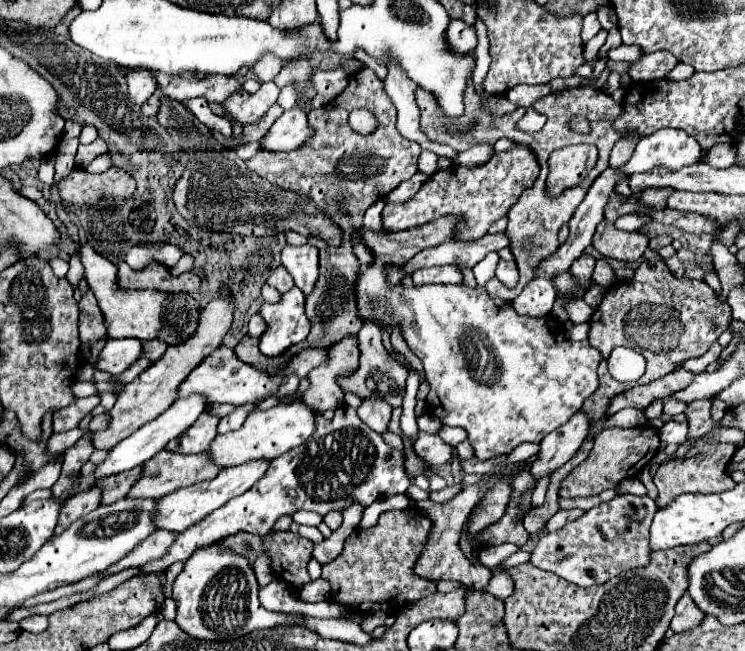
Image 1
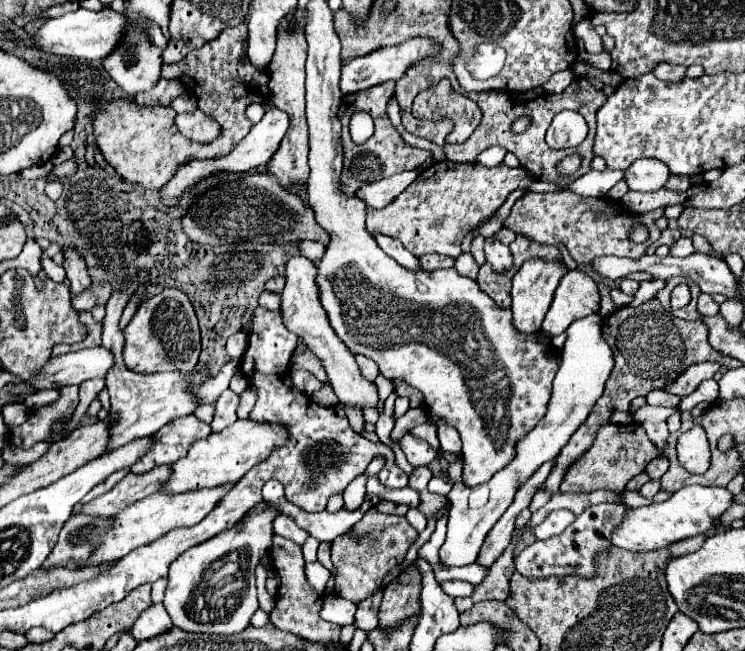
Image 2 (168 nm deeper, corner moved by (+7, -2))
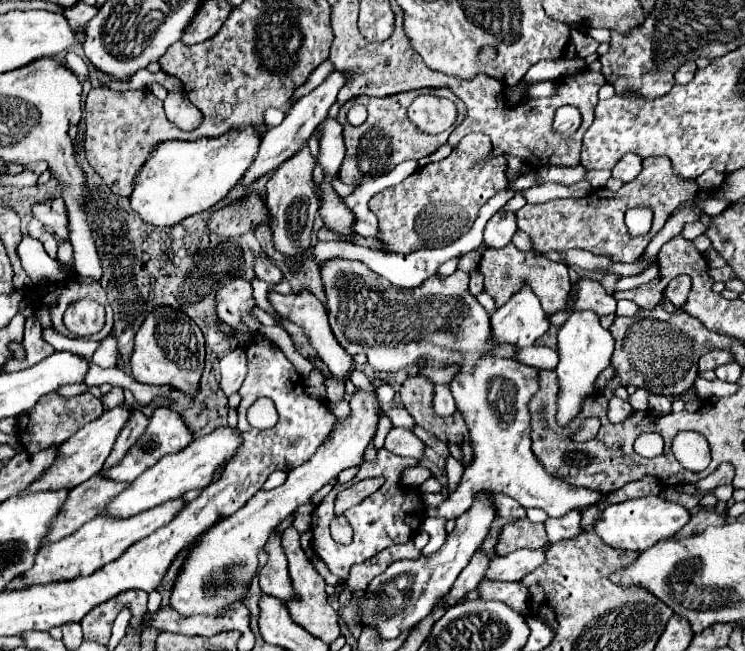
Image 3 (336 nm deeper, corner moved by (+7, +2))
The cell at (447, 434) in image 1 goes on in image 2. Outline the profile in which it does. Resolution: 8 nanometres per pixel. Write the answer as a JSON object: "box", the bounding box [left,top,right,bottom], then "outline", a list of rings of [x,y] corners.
{"box":[409,424,439,450],"outline":[[[419,424],[419,426],[415,426],[415,428],[411,428],[409,430],[409,434],[413,434],[413,436],[417,436],[417,438],[423,438],[423,440],[427,440],[435,450],[439,450],[439,440],[437,440],[437,430],[433,428],[433,424]]]}

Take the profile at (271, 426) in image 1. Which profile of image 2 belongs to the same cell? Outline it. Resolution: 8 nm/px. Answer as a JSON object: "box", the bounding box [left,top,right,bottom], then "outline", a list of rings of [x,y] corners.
{"box":[159,420,287,494],"outline":[[[237,420],[221,432],[213,432],[205,440],[191,444],[187,456],[173,462],[169,480],[159,488],[161,494],[185,494],[201,488],[215,488],[221,484],[235,484],[253,464],[265,460],[269,452],[287,440],[285,428],[277,424],[257,424],[253,420]]]}

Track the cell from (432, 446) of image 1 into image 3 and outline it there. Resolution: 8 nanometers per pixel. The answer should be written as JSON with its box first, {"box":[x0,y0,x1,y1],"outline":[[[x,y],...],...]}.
{"box":[385,428,425,460],"outline":[[[393,428],[385,438],[385,448],[397,456],[415,460],[421,460],[425,454],[425,444],[411,430],[405,428]]]}

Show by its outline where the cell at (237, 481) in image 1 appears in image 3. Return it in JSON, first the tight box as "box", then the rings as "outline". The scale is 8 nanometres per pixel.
{"box":[7,498,185,590],"outline":[[[177,498],[177,500],[169,500],[165,504],[159,504],[157,508],[151,508],[149,512],[139,512],[137,516],[131,516],[127,520],[105,520],[105,516],[97,516],[91,522],[83,524],[81,530],[77,530],[75,534],[53,542],[53,544],[45,544],[31,570],[23,572],[21,576],[17,576],[7,588],[9,590],[21,590],[27,586],[35,586],[35,584],[47,584],[47,582],[57,582],[57,580],[71,580],[77,576],[89,576],[93,574],[97,568],[117,560],[131,544],[147,538],[149,534],[153,534],[157,528],[169,524],[173,520],[173,516],[177,516],[177,512],[181,512],[181,508],[185,508],[185,500]]]}

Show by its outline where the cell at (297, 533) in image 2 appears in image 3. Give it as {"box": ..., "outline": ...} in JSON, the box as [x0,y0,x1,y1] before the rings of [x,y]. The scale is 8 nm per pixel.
{"box":[291,512,311,534],"outline":[[[295,512],[291,526],[297,528],[299,534],[301,534],[301,532],[309,532],[309,530],[311,530],[311,516],[309,516],[309,514],[299,514],[299,512]]]}

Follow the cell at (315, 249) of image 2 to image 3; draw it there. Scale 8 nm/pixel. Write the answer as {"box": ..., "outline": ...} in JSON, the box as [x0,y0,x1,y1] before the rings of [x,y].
{"box":[311,170,539,288],"outline":[[[531,170],[531,172],[523,174],[523,176],[521,176],[515,184],[511,184],[511,186],[509,186],[509,190],[505,190],[505,192],[501,192],[501,194],[493,196],[493,198],[489,200],[489,204],[485,204],[485,206],[481,208],[481,212],[479,212],[479,216],[477,216],[477,220],[475,220],[473,228],[471,228],[465,236],[461,236],[457,242],[453,242],[453,244],[449,244],[449,246],[443,246],[443,248],[423,248],[423,250],[417,250],[417,252],[411,252],[411,254],[395,254],[395,252],[377,252],[377,250],[365,248],[365,246],[362,247],[347,244],[341,241],[318,241],[311,248],[312,257],[318,261],[324,261],[335,257],[359,260],[364,264],[367,264],[369,268],[373,268],[373,272],[375,272],[375,274],[379,274],[379,276],[387,278],[391,284],[401,286],[401,288],[415,288],[415,286],[419,286],[425,278],[433,276],[433,274],[439,270],[439,266],[441,266],[441,264],[445,264],[449,258],[453,258],[453,256],[461,256],[461,254],[467,254],[469,250],[473,250],[473,248],[481,246],[481,242],[483,242],[483,228],[485,228],[487,220],[489,220],[489,218],[491,218],[491,216],[493,216],[493,214],[495,214],[495,212],[497,212],[497,210],[499,210],[499,208],[501,208],[501,206],[503,206],[509,198],[513,198],[517,190],[531,188],[531,186],[535,186],[535,184],[539,184],[539,176],[537,176],[537,172],[535,172],[535,170]]]}

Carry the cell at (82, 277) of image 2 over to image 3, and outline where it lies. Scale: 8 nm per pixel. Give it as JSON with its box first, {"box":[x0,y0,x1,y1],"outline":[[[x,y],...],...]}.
{"box":[33,198,69,242],"outline":[[[57,198],[53,202],[47,202],[47,204],[37,204],[33,208],[35,212],[35,218],[45,224],[49,230],[53,230],[53,234],[63,240],[63,242],[69,242],[69,222],[67,222],[67,216],[65,216],[65,202],[63,198]]]}

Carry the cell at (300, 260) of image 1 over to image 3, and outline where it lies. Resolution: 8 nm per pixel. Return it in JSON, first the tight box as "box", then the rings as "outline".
{"box":[268,290,355,380],"outline":[[[274,290],[268,292],[269,302],[273,304],[273,308],[289,322],[297,324],[299,328],[303,328],[303,332],[309,336],[311,348],[317,352],[317,356],[327,364],[331,376],[335,376],[337,380],[345,380],[349,376],[349,372],[353,370],[355,362],[353,356],[349,356],[345,352],[345,348],[341,348],[341,344],[337,344],[337,338],[333,336],[333,330],[329,328],[329,318],[327,318],[327,308],[321,304],[321,300],[317,300],[315,294],[311,294],[309,290],[301,290],[297,294],[283,295]]]}

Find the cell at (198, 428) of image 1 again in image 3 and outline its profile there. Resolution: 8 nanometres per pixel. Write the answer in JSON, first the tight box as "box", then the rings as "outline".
{"box":[101,408,193,482],"outline":[[[157,408],[151,416],[151,422],[149,422],[147,430],[137,440],[137,444],[127,452],[127,456],[115,468],[109,468],[109,470],[101,472],[101,476],[111,478],[111,480],[119,480],[119,482],[133,482],[137,476],[141,476],[141,472],[145,472],[145,468],[151,468],[153,464],[157,464],[167,454],[183,450],[191,440],[193,440],[193,432],[185,424],[183,416],[177,416],[177,412],[171,410],[171,408]]]}

